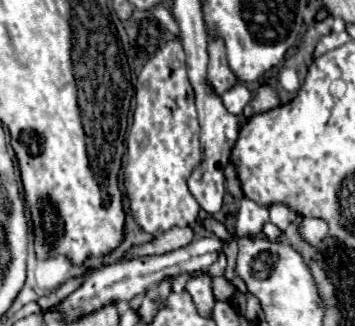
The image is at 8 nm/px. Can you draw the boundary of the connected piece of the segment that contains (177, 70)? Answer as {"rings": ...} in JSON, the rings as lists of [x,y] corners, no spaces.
{"rings":[[[178,38],[170,40],[162,50],[158,50],[142,68],[138,84],[134,84],[136,106],[133,111],[133,124],[128,131],[125,145],[128,166],[124,168],[126,192],[130,198],[130,208],[144,232],[154,236],[170,230],[172,226],[192,226],[198,218],[200,204],[188,190],[188,176],[200,166],[200,126],[194,104],[194,90],[186,76],[186,54]]]}

